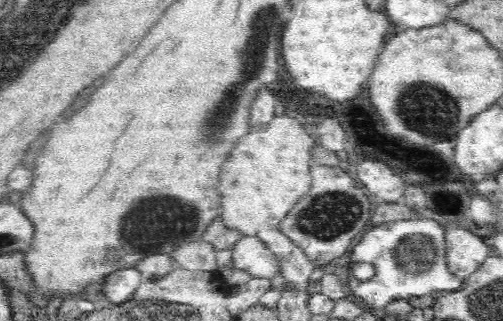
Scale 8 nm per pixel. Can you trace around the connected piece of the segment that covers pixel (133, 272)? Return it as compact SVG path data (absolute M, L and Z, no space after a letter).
M135 267L112 272L100 284L102 294L114 304L130 301L143 280L141 273Z

